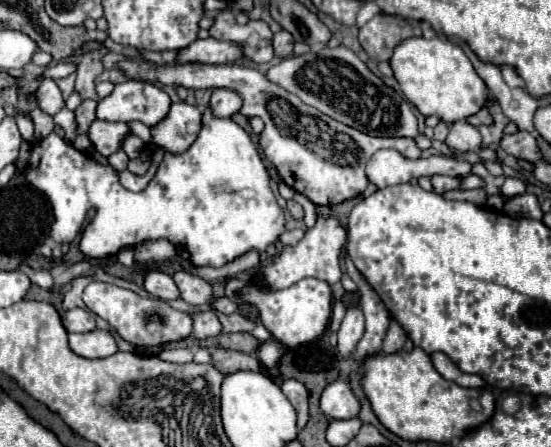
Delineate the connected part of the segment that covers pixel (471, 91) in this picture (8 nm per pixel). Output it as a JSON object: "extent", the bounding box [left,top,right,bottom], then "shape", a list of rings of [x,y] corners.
{"extent":[391,36,489,124],"shape":[[[435,36],[431,40],[403,40],[393,52],[391,68],[407,100],[413,102],[423,116],[433,114],[447,124],[477,114],[489,100],[489,90],[485,82],[481,82],[479,74],[473,70],[473,64],[465,56],[465,52],[457,44],[451,44],[441,36]]]}

